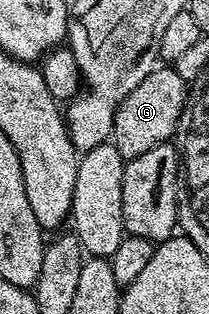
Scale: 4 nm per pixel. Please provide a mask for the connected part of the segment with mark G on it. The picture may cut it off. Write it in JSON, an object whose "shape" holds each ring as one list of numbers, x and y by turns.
{"shape":[[175,67,152,69,150,75,146,75,146,79,142,79,142,83,138,83,138,87,134,87,134,91,130,91,130,95,126,95,126,99,122,99,117,107,111,144,115,145,125,159,131,159,150,151,150,147,171,142,180,126,180,116,189,88,189,82,178,75]]}

